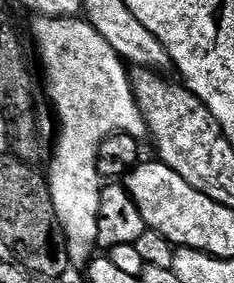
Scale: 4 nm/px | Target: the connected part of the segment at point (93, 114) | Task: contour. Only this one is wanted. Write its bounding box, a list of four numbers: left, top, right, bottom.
[33,16,149,266]

